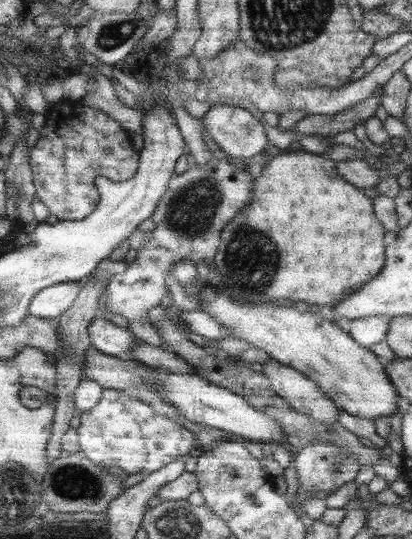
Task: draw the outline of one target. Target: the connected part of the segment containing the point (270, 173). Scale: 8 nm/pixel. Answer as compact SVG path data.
M304 150L283 151L272 157L254 174L252 205L221 231L222 245L219 245L212 265L216 263L218 275L224 281L224 287L228 287L226 295L238 303L290 299L308 305L334 307L354 289L372 281L384 265L385 231L374 214L372 201L363 190L340 179L335 162L319 154Z

